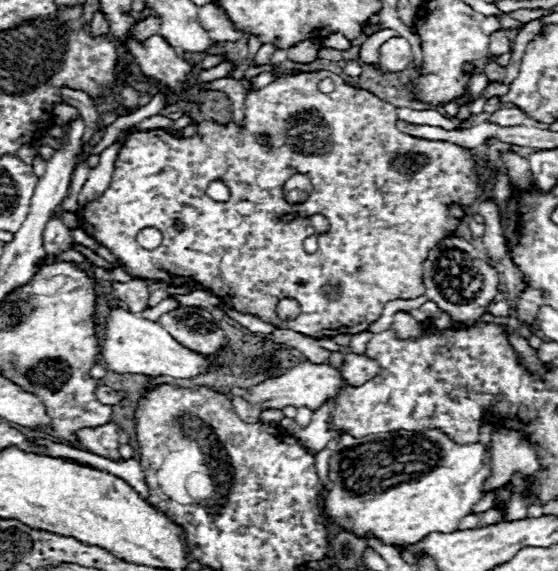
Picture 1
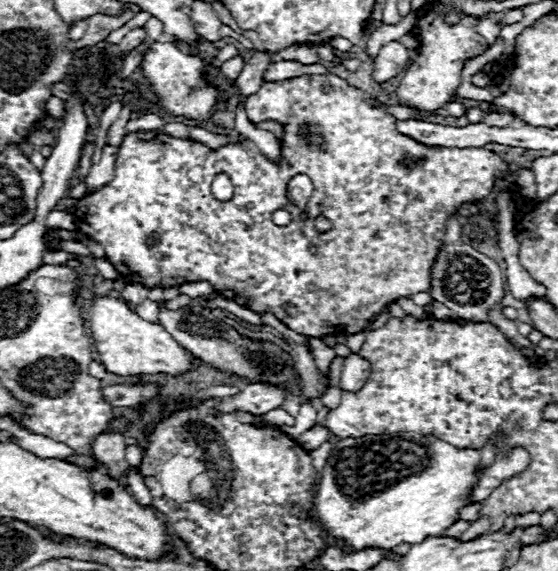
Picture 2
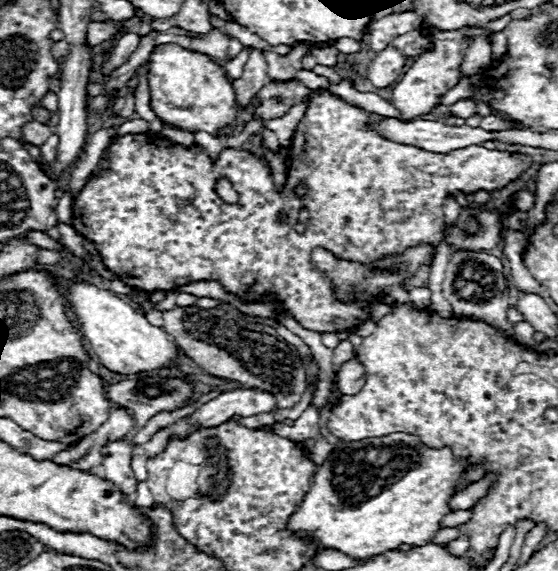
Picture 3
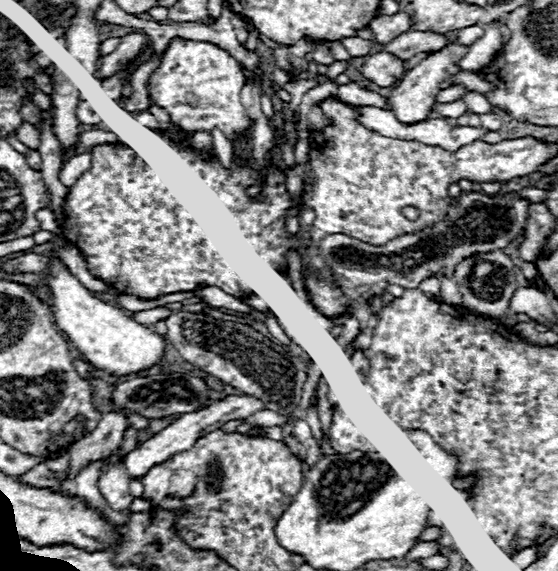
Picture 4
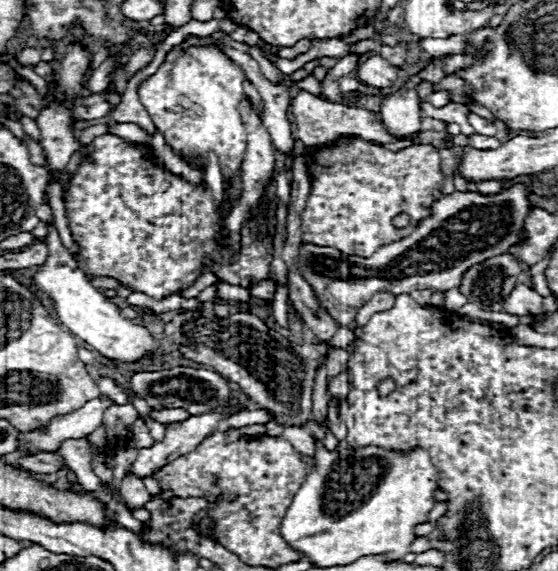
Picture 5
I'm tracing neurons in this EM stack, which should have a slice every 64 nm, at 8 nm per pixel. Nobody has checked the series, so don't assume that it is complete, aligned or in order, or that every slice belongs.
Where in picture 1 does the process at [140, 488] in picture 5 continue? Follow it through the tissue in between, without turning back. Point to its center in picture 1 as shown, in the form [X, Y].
[105, 442]

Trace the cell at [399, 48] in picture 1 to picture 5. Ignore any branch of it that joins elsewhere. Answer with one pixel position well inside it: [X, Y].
[377, 73]

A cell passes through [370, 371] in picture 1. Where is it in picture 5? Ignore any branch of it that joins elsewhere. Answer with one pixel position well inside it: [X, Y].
[338, 386]

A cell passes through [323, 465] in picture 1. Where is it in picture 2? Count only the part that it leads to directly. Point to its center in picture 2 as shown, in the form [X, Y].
[320, 456]

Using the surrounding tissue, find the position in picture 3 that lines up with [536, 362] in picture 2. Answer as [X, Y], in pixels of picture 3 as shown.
[536, 362]

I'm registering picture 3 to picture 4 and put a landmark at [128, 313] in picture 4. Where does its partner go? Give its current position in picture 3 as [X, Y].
[133, 309]

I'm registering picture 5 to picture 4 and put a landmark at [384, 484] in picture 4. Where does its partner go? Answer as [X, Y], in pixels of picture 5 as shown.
[394, 474]

